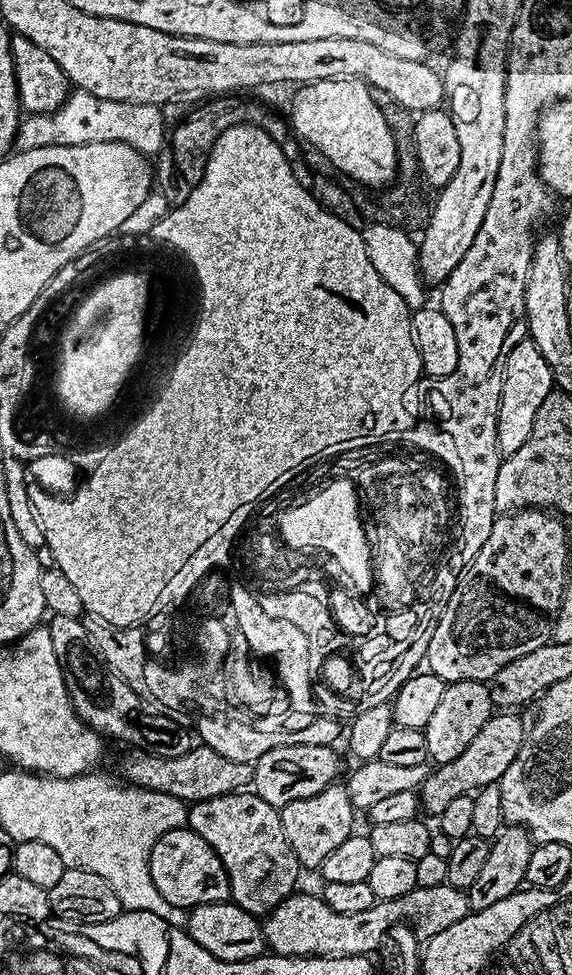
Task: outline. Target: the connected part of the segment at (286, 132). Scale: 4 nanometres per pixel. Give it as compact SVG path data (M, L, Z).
M221 94L209 99L203 105L205 108L201 112L186 117L184 124L178 125L173 132L171 129L170 151L178 170L182 170L182 178L186 178L195 186L204 177L204 165L208 162L209 150L231 124L256 124L262 130L266 130L266 134L270 134L270 138L274 138L274 142L278 142L282 154L286 154L286 162L290 162L290 166L294 170L294 178L298 178L298 182L302 182L302 186L311 189L314 172L313 169L308 169L308 160L304 157L305 145L293 132L291 123L283 115L265 107L259 100L252 98L248 101L243 100L244 98L240 94Z

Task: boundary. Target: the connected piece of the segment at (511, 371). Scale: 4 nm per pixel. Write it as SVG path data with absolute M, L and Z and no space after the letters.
M530 339L518 342L518 346L510 350L504 367L504 381L497 416L497 446L501 457L514 454L514 450L519 450L522 442L530 438L534 418L542 407L542 402L546 402L552 391L554 391L552 371L550 366L546 366L546 358L542 358L542 350L538 350L538 346L534 346L534 342Z

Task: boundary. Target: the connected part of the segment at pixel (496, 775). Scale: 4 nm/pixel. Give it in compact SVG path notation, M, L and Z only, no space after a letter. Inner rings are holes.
M508 710L493 714L486 722L486 726L482 726L474 742L470 742L470 746L466 746L466 750L462 750L458 758L433 767L429 771L426 782L418 790L421 809L426 814L428 812L432 815L432 818L438 818L452 799L475 794L487 784L500 781L502 774L506 774L510 762L518 758L518 750L524 744L525 739L526 724L523 724L516 714Z

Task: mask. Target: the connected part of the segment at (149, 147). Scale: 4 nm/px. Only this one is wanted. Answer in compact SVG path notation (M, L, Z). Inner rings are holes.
M76 90L58 110L21 119L20 129L16 132L15 147L23 150L42 146L82 146L86 142L122 142L152 158L166 144L164 116L160 112L163 111L159 104L114 102L110 98L98 98L89 92Z

